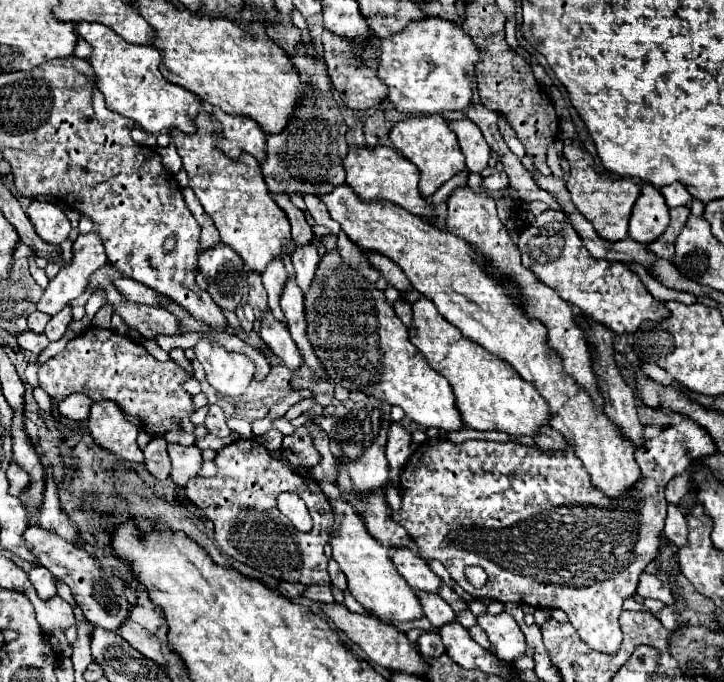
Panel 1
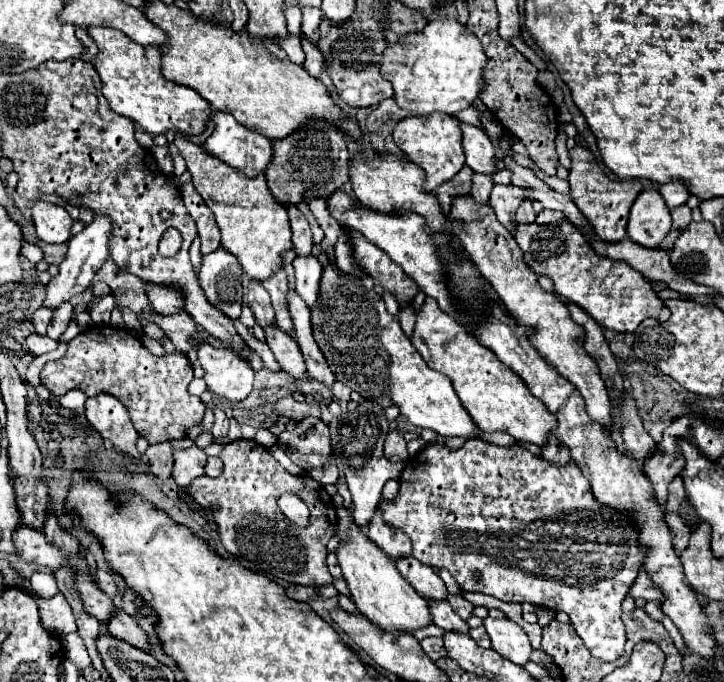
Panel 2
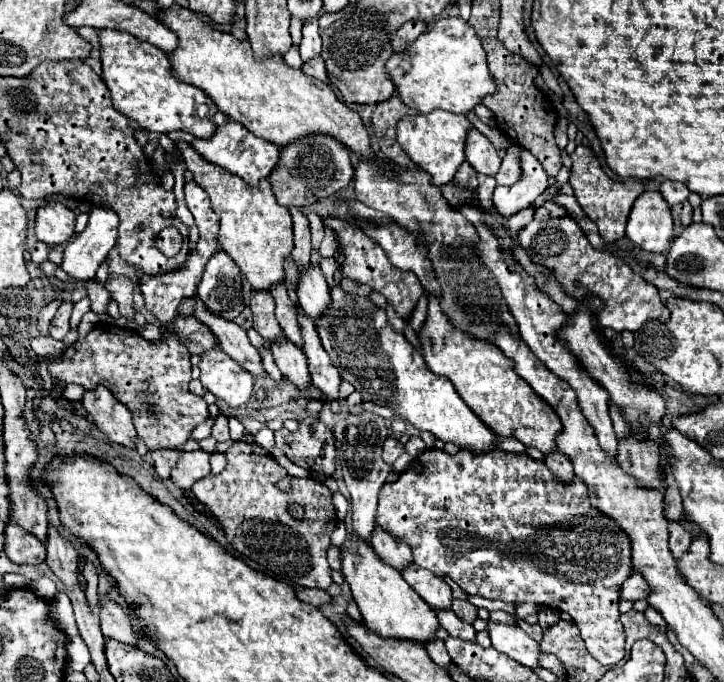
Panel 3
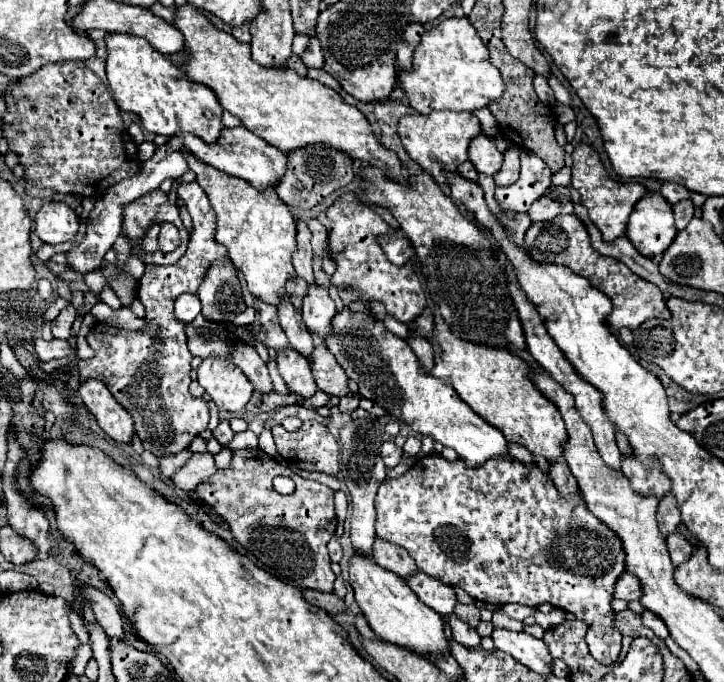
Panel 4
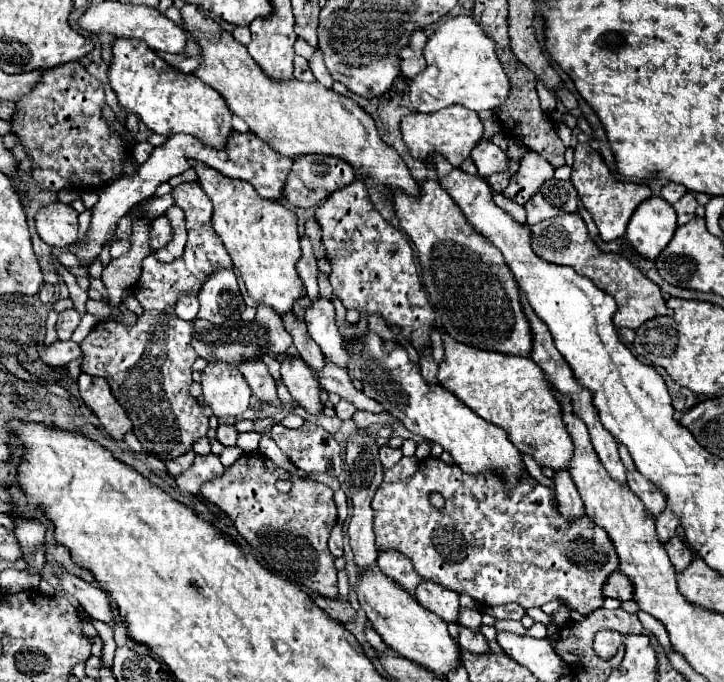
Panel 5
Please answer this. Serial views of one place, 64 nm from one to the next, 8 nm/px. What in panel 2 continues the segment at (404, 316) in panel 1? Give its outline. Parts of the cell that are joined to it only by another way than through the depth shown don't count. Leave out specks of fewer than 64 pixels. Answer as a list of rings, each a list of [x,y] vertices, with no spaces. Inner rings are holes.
[[[406,306],[400,310],[400,326],[404,330],[406,336],[412,336],[414,332],[414,322],[416,322],[416,314],[414,314],[414,308],[412,306]]]

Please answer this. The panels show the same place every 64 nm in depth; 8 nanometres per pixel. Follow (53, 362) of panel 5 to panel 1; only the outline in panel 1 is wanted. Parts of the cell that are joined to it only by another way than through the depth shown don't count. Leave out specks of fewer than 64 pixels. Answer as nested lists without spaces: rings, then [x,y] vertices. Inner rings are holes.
[[[22,332],[22,334],[18,334],[18,344],[20,344],[20,348],[30,356],[30,358],[36,358],[36,356],[40,356],[42,352],[44,352],[44,348],[50,344],[48,340],[46,340],[46,336],[44,334],[36,334],[36,332]]]

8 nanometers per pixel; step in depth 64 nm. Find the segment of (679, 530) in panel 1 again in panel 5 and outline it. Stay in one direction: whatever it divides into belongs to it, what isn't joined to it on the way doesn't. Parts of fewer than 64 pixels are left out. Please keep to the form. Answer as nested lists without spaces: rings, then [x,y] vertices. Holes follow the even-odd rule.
[[[672,538],[672,540],[668,540],[668,544],[664,544],[664,548],[666,548],[666,552],[670,556],[670,562],[674,564],[676,572],[682,572],[690,566],[694,556],[692,556],[690,548],[686,546],[686,542],[682,542],[680,538]]]

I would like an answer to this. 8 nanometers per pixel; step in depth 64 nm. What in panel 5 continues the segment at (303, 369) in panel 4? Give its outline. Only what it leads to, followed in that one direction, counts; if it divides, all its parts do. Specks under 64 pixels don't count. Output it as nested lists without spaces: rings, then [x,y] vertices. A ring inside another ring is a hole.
[[[298,356],[282,360],[282,382],[286,384],[292,398],[312,416],[320,416],[324,406],[320,402],[320,384],[310,366]]]

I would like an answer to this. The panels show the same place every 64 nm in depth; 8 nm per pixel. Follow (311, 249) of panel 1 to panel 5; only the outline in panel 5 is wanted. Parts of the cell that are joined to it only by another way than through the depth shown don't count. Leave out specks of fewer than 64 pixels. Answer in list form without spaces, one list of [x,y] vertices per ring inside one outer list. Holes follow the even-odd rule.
[[[320,298],[318,302],[314,302],[308,310],[306,310],[306,318],[304,318],[308,332],[312,336],[312,340],[320,346],[322,354],[330,360],[334,360],[334,364],[338,364],[340,368],[348,370],[348,362],[350,362],[350,352],[346,350],[344,338],[338,334],[338,328],[334,324],[334,306],[330,300]]]

